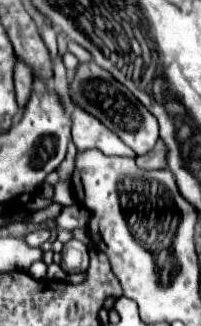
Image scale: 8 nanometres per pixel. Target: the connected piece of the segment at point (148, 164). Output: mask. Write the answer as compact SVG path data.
M159 138L157 144L155 144L155 148L153 148L149 154L137 156L135 162L137 162L139 168L145 168L145 170L165 168L165 166L167 166L167 146L165 146L165 142Z

